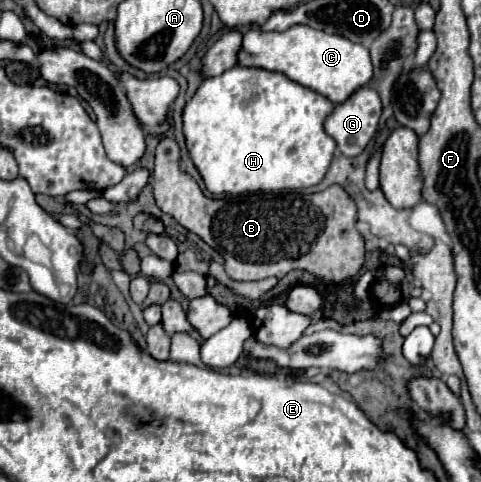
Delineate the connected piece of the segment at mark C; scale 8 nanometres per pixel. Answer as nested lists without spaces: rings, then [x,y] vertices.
[[[296,25],[288,31],[248,29],[238,51],[238,65],[282,73],[288,79],[324,95],[332,103],[346,101],[358,87],[368,85],[372,79],[372,61],[364,45],[352,43],[340,35],[316,31],[308,25]]]

